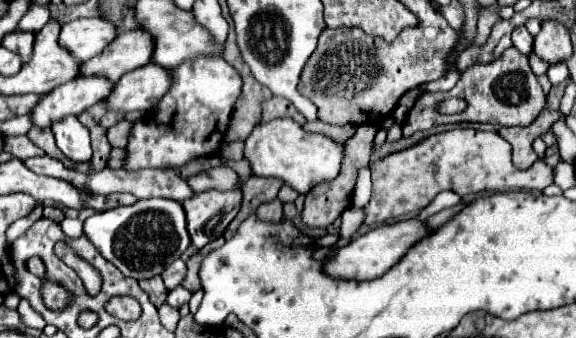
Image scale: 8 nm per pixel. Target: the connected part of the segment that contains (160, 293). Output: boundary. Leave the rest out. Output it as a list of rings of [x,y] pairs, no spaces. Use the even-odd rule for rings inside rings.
[[[155,275],[155,277],[151,277],[151,279],[141,279],[139,285],[141,285],[141,289],[149,295],[151,303],[153,303],[155,307],[161,307],[161,305],[165,303],[165,299],[167,299],[167,289],[165,289],[163,279],[161,279],[159,275]]]

